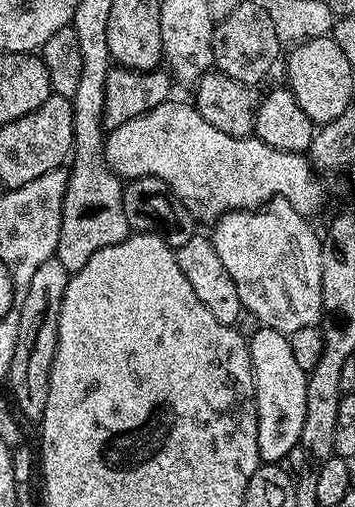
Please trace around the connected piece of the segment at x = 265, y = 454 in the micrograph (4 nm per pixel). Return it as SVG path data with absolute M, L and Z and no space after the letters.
M262 326L259 332L249 337L250 361L254 371L254 400L258 403L258 459L263 464L276 464L285 461L290 452L299 447L300 430L304 430L304 406L306 405L307 372L300 370L296 357L292 354L290 337Z

